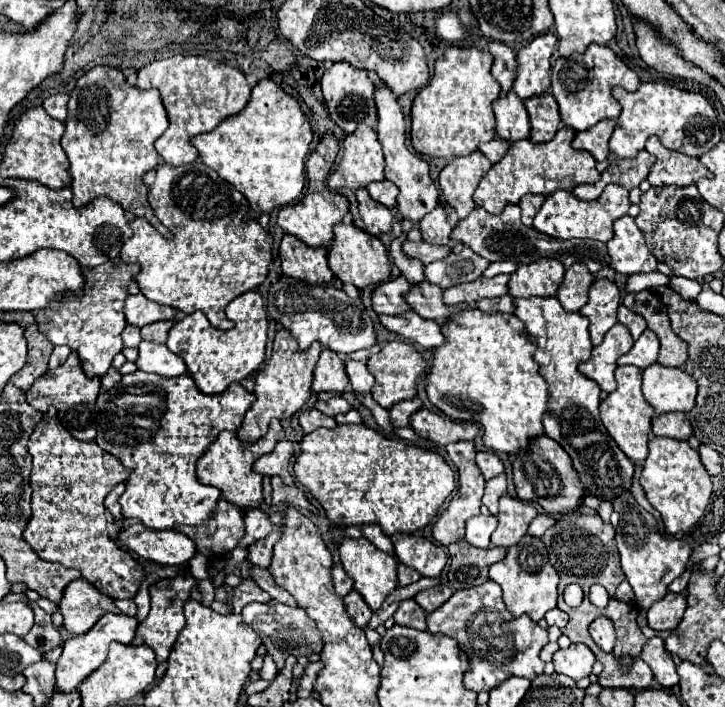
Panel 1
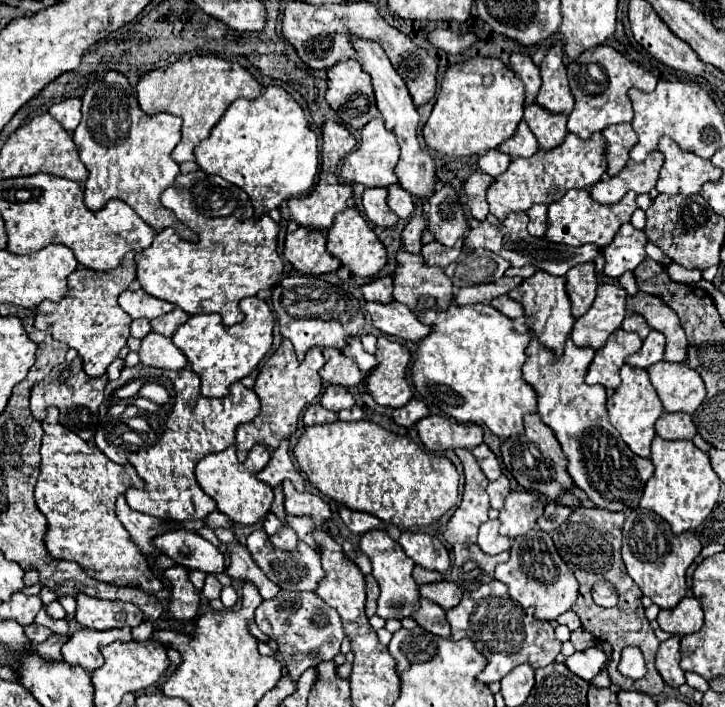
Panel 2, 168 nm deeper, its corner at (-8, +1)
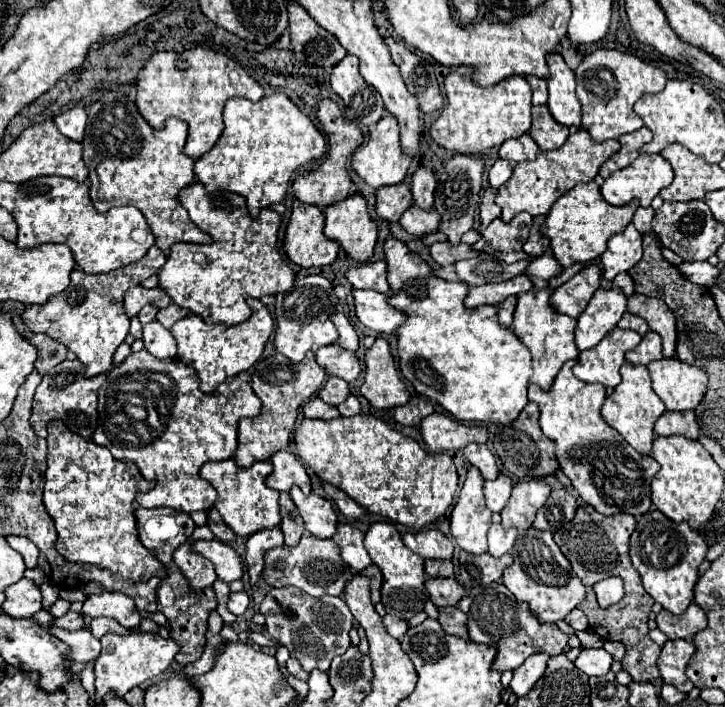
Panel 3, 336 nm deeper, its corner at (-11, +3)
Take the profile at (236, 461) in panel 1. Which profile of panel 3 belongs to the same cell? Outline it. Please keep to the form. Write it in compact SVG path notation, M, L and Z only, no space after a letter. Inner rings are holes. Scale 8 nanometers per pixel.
M235 459L227 461L211 461L201 467L201 477L207 479L217 489L217 501L215 509L221 513L223 521L235 531L235 535L253 535L261 529L269 529L279 525L281 513L279 513L279 491L269 489L265 485L265 477L271 473L269 461L255 461L251 467L239 467Z

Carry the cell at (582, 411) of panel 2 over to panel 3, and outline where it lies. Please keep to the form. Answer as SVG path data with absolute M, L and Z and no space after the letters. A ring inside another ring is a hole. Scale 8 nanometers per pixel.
M577 359L565 363L549 391L539 389L539 385L531 385L527 397L539 405L539 425L543 433L555 441L559 467L573 481L581 499L603 515L629 513L633 517L641 517L651 507L649 487L653 475L659 471L659 463L653 457L637 453L603 421L599 411L605 403L605 387L577 379L571 371L575 363Z

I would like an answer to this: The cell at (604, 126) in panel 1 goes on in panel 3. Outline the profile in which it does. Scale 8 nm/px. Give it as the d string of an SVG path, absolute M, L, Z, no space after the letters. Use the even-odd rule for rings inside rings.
M641 127L639 131L633 131L633 133L621 135L621 137L619 137L621 149L601 167L599 175L601 175L603 179L607 179L607 177L613 175L615 171L619 171L619 169L627 167L629 163L633 163L633 159L639 157L639 149L641 149L645 143L649 143L651 137L653 137L651 131L645 129L645 127Z

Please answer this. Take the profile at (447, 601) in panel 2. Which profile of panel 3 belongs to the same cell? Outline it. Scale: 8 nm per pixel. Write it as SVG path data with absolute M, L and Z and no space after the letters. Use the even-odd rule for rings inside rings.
M449 577L449 579L427 579L425 587L431 595L431 601L437 607L457 605L465 597L465 589L453 577Z

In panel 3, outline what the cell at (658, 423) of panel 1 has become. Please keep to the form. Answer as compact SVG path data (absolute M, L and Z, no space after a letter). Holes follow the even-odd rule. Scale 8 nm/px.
M665 411L655 423L657 435L683 435L687 439L697 439L699 425L693 411Z

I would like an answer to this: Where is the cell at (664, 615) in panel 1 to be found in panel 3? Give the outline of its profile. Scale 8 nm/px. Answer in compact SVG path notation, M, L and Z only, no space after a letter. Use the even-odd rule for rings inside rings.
M691 603L683 611L683 615L673 615L671 611L663 609L657 615L657 627L669 639L693 639L695 633L699 633L699 631L703 631L703 627L707 627L707 617L699 605Z

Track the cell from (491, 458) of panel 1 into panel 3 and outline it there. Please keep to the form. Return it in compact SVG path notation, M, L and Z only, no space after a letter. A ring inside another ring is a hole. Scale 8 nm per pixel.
M469 443L465 449L463 449L463 455L467 457L467 461L471 465L475 465L481 475L485 479L497 479L499 475L499 469L497 469L497 461L493 457L493 453L487 449L487 445L481 445L481 443Z

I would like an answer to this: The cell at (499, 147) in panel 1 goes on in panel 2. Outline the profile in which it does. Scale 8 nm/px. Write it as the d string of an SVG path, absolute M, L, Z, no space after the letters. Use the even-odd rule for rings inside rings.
M494 149L494 151L488 151L486 155L480 157L478 167L480 167L482 173L486 173L486 175L490 175L490 177L498 177L500 173L506 171L508 163L510 163L510 159L504 157L504 153L500 153L498 149Z

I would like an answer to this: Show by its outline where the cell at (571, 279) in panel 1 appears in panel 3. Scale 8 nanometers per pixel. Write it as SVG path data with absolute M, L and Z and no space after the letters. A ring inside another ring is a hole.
M595 263L585 265L575 277L571 277L567 283L553 291L551 305L559 313L579 317L585 311L587 303L591 301L593 293L599 289L599 281L601 281L599 265Z

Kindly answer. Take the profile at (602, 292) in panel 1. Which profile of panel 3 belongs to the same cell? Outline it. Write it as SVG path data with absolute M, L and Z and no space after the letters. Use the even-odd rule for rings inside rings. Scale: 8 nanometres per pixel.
M599 289L589 301L587 309L577 319L575 343L579 351L593 349L611 329L617 327L625 313L627 297L621 289Z

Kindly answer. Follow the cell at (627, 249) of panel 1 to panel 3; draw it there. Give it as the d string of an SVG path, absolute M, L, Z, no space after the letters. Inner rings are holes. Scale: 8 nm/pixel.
M631 223L625 227L625 231L621 231L619 235L613 235L609 239L607 251L601 255L603 277L611 281L615 275L629 271L635 263L639 263L641 255L643 255L641 233Z

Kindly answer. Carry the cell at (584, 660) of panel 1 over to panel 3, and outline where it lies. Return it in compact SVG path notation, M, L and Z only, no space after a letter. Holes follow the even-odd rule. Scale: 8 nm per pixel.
M583 649L575 661L575 667L585 675L605 675L613 663L613 657L605 649Z

